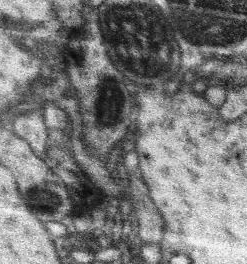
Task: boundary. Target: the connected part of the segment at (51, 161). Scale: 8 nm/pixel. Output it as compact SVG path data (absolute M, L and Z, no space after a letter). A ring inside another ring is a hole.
M48 145L40 157L50 170L63 180L70 198L74 201L75 208L78 209L78 215L90 217L92 210L97 209L99 203L107 198L105 193L81 169L74 159L72 149L66 150L65 147L58 145Z

